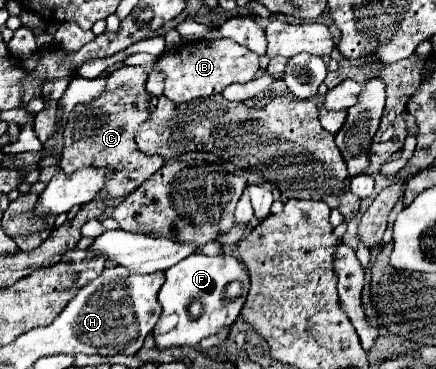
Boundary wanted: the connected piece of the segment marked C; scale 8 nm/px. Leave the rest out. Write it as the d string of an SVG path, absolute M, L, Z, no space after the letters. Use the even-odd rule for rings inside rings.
M141 66L117 68L115 72L109 74L105 92L87 106L87 112L91 114L85 116L83 122L79 116L73 114L67 118L67 124L65 124L65 132L63 132L65 146L61 154L61 170L71 174L79 170L81 166L117 168L117 172L113 174L113 180L109 180L109 184L105 184L103 188L103 194L107 196L107 200L125 198L165 164L161 156L143 154L133 140L137 126L143 124L145 116L149 116L145 114L145 108L149 108L147 104L151 96L145 90L145 82L147 82L147 72Z

